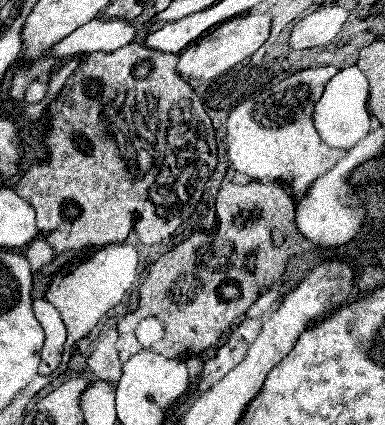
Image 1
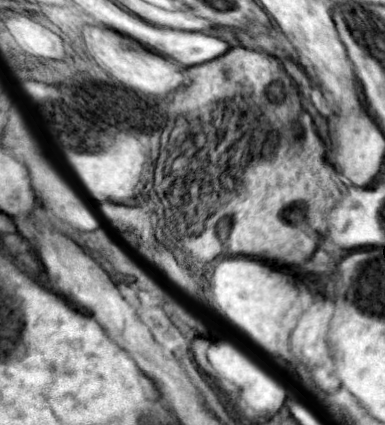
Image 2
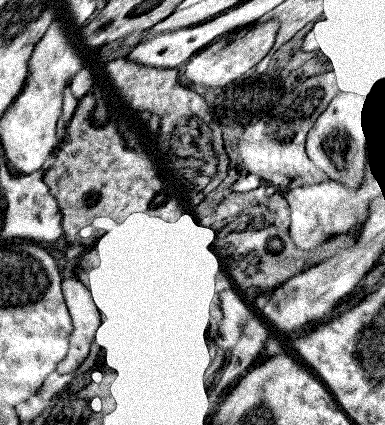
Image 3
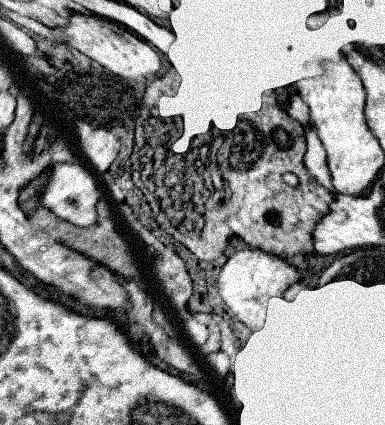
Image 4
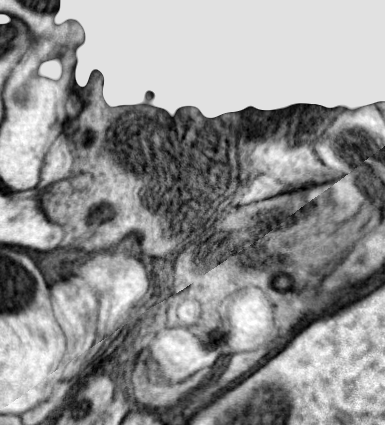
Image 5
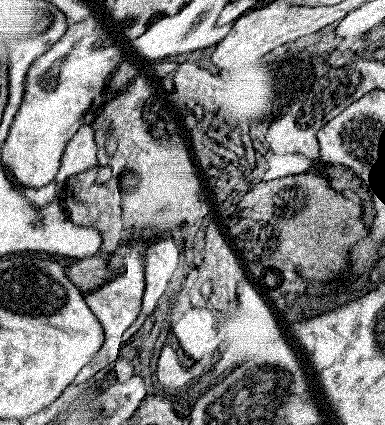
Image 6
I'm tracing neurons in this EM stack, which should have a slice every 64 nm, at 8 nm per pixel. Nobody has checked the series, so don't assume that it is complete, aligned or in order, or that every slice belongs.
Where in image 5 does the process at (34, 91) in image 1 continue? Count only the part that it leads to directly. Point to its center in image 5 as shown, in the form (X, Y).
(74, 106)

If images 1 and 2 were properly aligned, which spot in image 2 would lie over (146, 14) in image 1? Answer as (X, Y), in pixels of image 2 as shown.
(226, 19)

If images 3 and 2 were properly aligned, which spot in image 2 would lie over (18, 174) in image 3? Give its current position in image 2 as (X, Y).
(364, 189)

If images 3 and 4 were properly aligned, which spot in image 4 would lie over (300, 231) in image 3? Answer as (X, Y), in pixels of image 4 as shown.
(92, 213)

